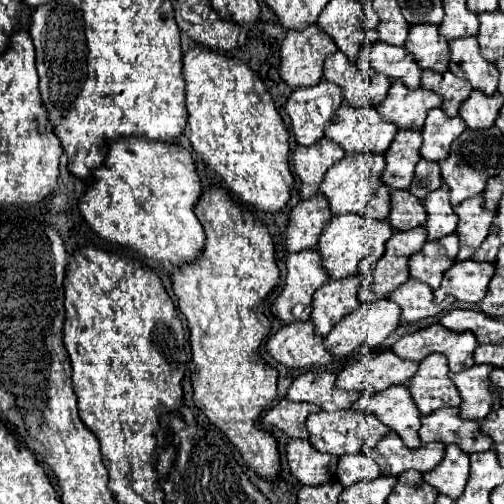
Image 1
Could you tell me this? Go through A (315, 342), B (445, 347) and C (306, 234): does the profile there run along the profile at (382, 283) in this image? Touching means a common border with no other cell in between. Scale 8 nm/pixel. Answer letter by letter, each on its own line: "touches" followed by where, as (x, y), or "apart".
A: apart
B: apart
C: apart

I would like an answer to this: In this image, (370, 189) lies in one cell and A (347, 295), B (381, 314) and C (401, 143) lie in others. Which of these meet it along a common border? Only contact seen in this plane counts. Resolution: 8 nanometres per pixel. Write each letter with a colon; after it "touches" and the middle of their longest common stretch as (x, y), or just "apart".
A: apart
B: apart
C: touches (380, 175)

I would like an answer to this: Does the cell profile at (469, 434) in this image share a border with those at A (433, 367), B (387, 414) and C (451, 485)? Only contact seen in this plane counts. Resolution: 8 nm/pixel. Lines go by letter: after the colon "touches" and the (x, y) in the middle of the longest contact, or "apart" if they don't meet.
A: touches (439, 410)
B: touches (419, 430)
C: touches (457, 447)

